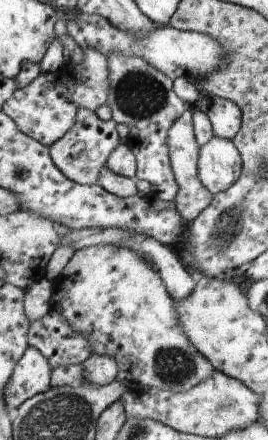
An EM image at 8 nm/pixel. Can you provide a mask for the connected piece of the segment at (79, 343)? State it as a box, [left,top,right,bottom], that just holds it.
[29,310,91,369]

